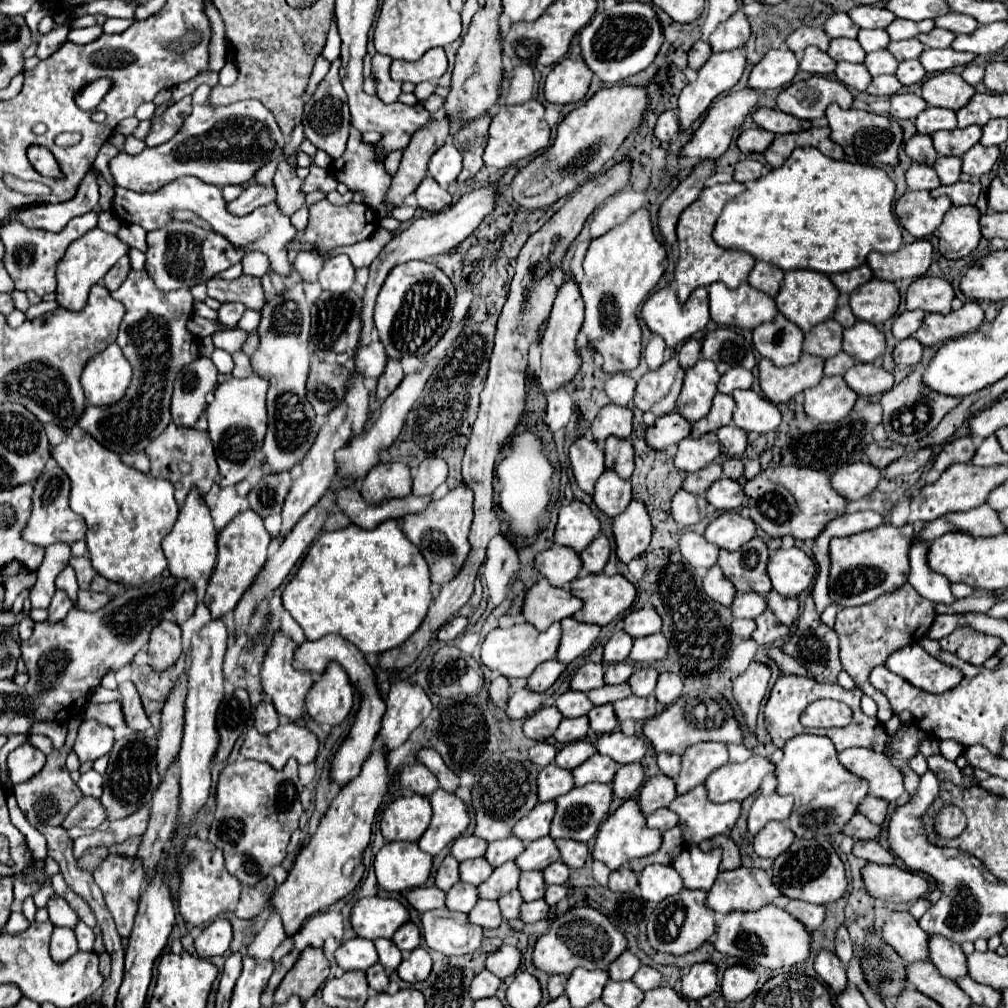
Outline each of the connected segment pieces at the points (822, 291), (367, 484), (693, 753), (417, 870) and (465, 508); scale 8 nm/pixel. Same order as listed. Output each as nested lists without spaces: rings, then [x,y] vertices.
[[[788,271],[784,277],[784,285],[776,297],[778,311],[796,323],[804,333],[808,333],[814,325],[832,317],[838,301],[838,289],[832,285],[830,277],[816,271]]]
[[[378,463],[364,477],[360,493],[368,503],[380,503],[384,499],[406,497],[412,491],[412,477],[408,465],[402,463]]]
[[[696,743],[682,755],[682,771],[676,777],[676,791],[684,795],[696,785],[704,785],[708,775],[728,763],[728,747],[724,743]]]
[[[386,843],[374,861],[378,885],[386,891],[404,891],[424,885],[432,873],[432,857],[418,849],[418,843]]]
[[[466,485],[452,489],[444,499],[432,501],[426,511],[400,519],[404,535],[420,549],[420,553],[428,561],[432,571],[432,583],[444,585],[460,571],[470,551],[468,543],[470,523],[472,523],[472,491]]]

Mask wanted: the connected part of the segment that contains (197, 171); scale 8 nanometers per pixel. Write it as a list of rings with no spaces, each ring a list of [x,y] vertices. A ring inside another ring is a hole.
[[[200,85],[196,89],[196,97],[192,93],[192,99],[192,113],[168,143],[160,147],[146,147],[136,157],[118,153],[110,161],[110,171],[118,187],[126,187],[138,193],[152,193],[184,175],[194,175],[200,181],[216,187],[242,185],[244,181],[252,181],[262,165],[282,155],[286,139],[276,125],[272,111],[266,109],[260,101],[212,105],[208,85]]]

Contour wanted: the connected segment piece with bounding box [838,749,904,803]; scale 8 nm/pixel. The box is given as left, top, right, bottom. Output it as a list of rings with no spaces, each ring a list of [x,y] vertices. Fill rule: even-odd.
[[[846,749],[838,753],[838,761],[850,773],[866,779],[874,797],[894,803],[904,793],[904,775],[884,753],[872,749]]]

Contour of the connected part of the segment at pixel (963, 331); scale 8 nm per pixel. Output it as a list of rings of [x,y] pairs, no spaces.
[[[976,301],[964,303],[958,311],[948,315],[926,315],[922,327],[916,331],[916,339],[924,347],[934,347],[938,343],[964,337],[980,327],[984,313]]]

